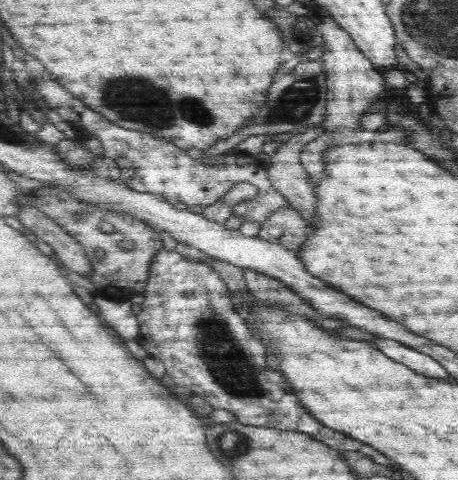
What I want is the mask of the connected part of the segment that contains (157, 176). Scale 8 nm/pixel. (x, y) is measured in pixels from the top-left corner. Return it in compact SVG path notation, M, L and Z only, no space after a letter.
M46 73L42 76L33 77L32 81L49 109L56 111L74 129L82 128L82 131L86 131L88 135L97 136L104 148L104 157L113 160L124 158L132 161L135 173L131 178L124 179L124 182L134 191L161 195L163 200L168 203L210 206L218 203L236 183L244 181L255 185L257 194L252 199L237 203L232 208L232 215L240 217L244 223L256 221L260 226L272 213L276 213L282 207L289 205L286 198L272 185L268 177L268 171L258 167L258 165L236 165L234 157L222 159L220 165L204 164L202 159L194 160L189 157L188 151L184 151L174 143L170 143L169 139L160 141L160 139L154 139L152 135L122 129L122 127L102 119L98 113L90 111L80 99L76 99L72 93L68 93L62 85L52 81L50 75L46 75Z

